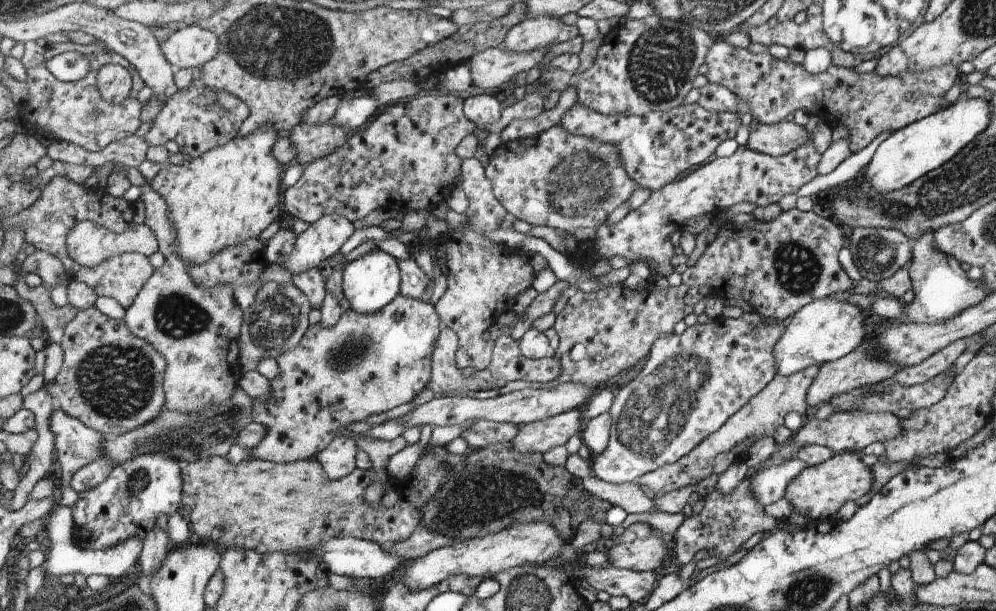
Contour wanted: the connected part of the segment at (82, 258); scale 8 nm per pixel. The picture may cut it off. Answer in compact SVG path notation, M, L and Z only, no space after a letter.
M85 220L79 222L67 236L67 254L79 262L81 266L95 267L99 266L101 262L105 262L106 259L111 256L119 256L121 254L130 254L130 253L142 253L144 256L153 256L160 254L160 243L157 239L157 234L147 226L146 223L138 224L134 223L128 230L117 234L95 224Z

